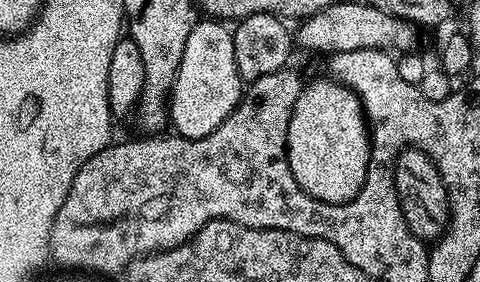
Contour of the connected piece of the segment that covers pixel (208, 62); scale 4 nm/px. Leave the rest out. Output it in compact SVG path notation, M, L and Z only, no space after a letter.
M215 18L201 19L186 38L186 54L170 97L170 124L175 135L188 140L206 138L240 105L242 81L234 62L232 28Z

